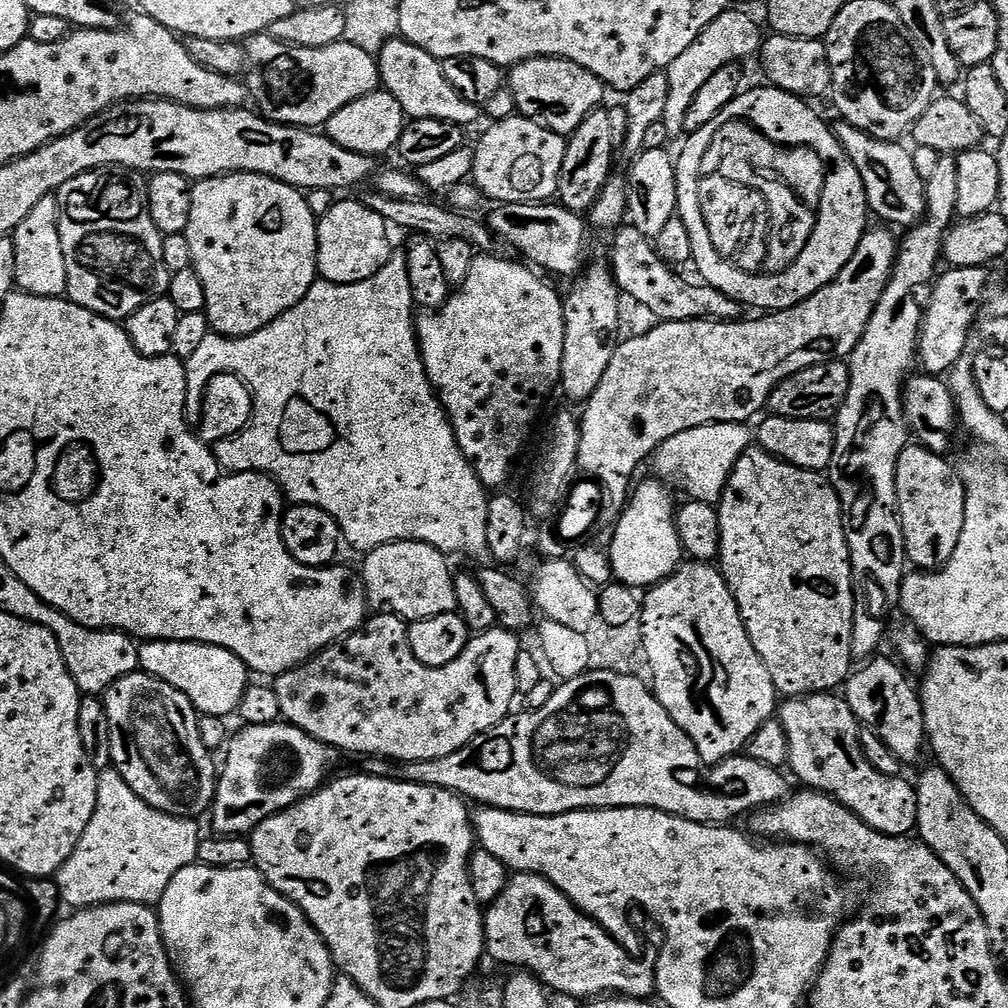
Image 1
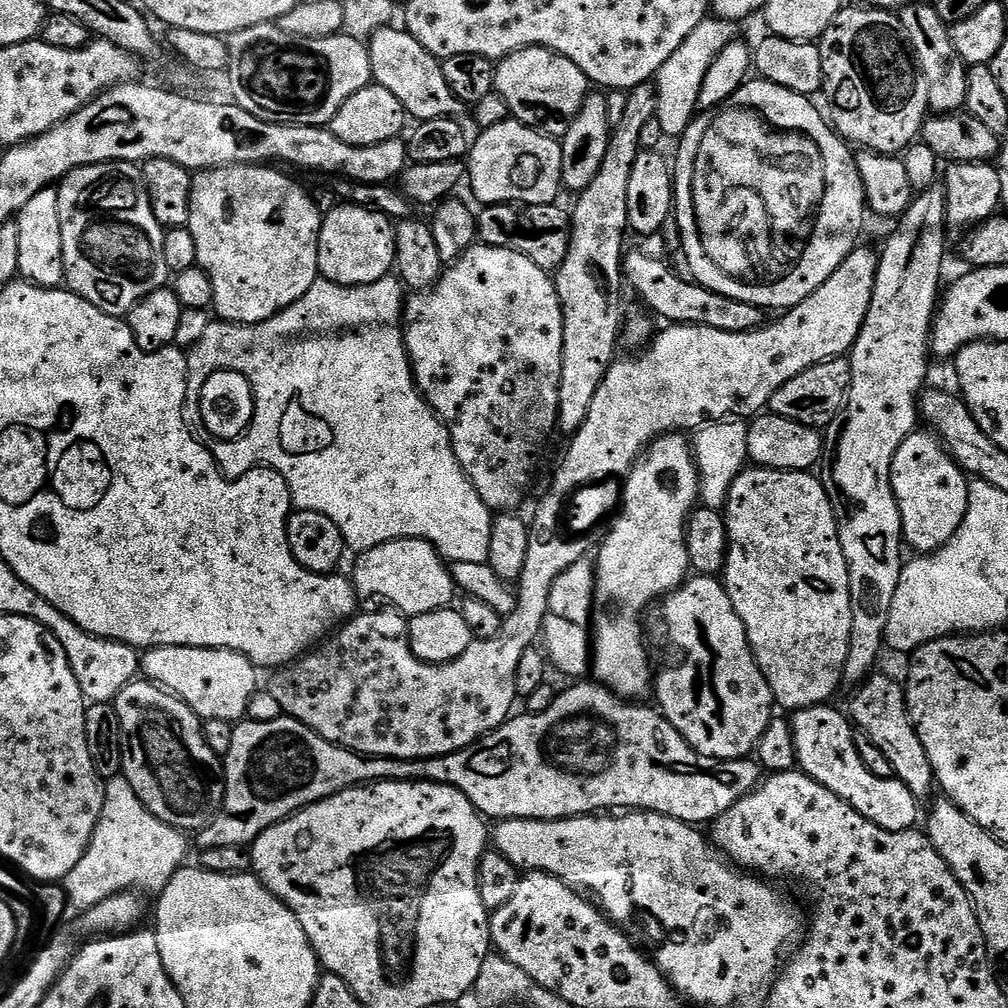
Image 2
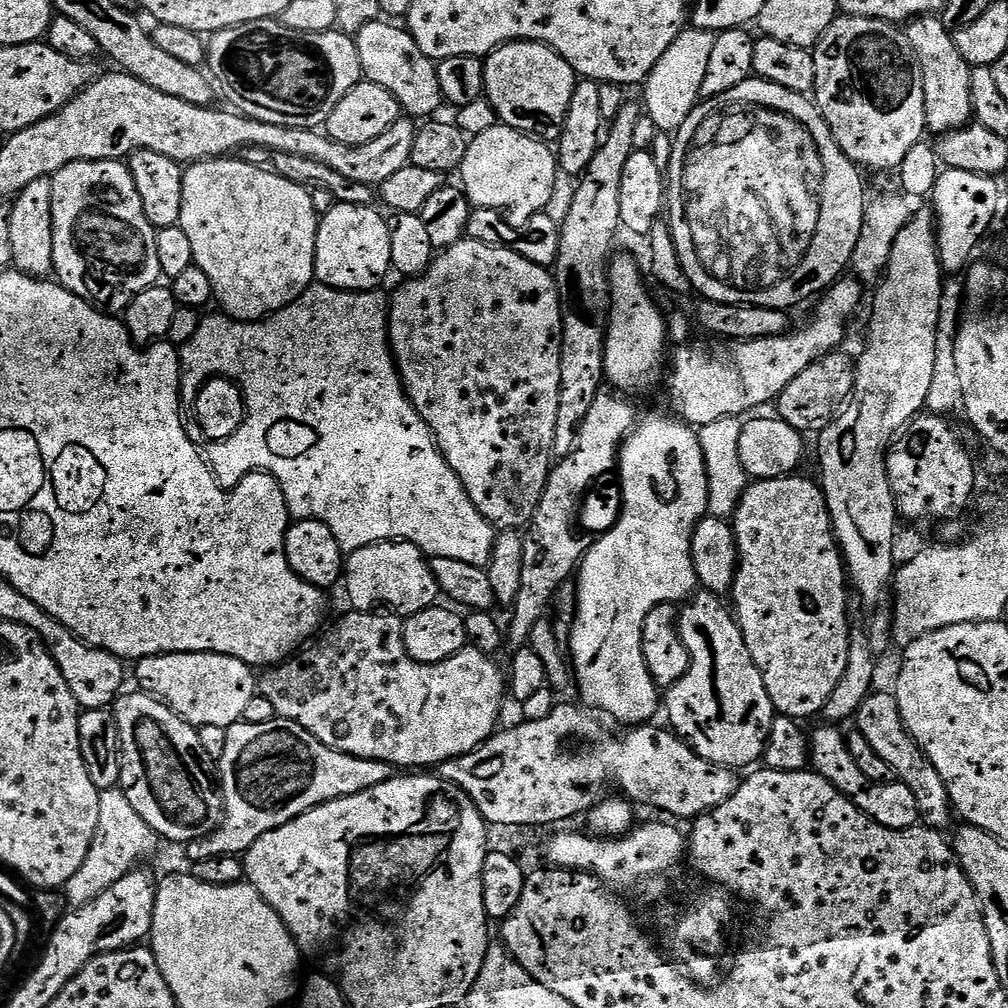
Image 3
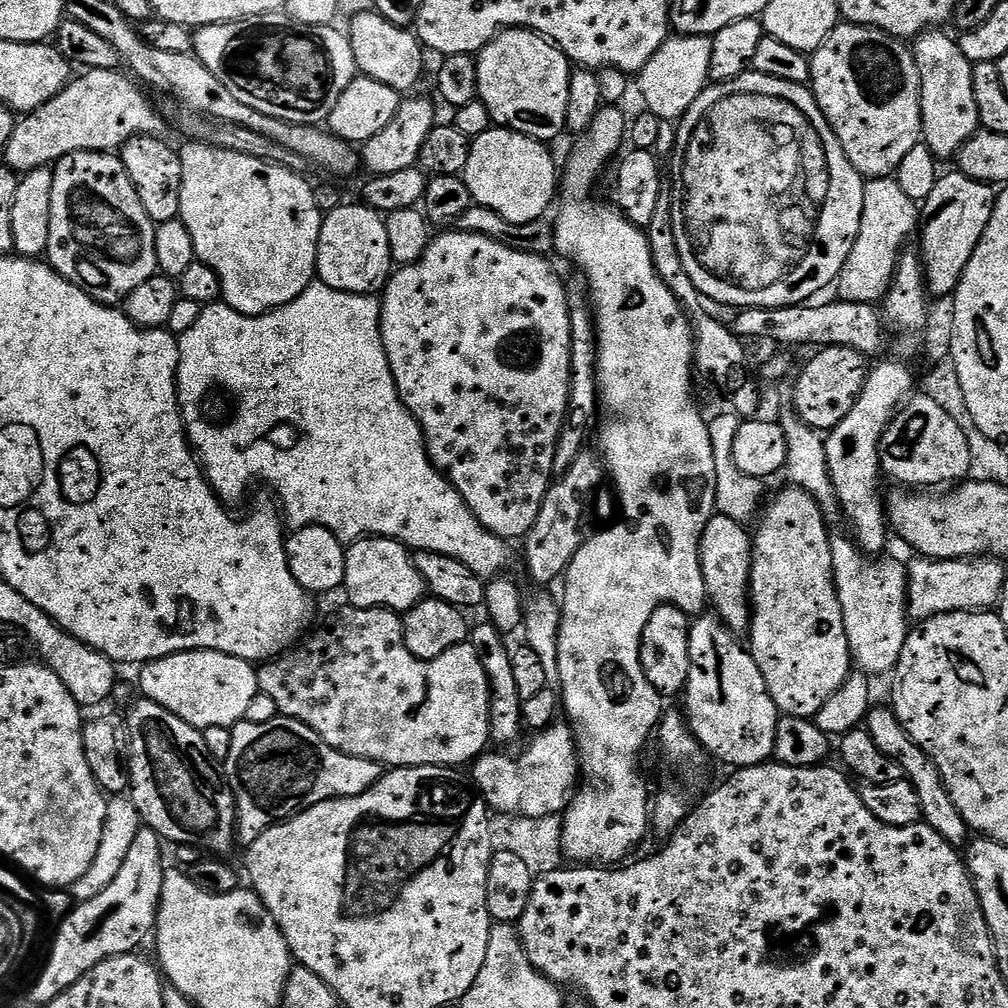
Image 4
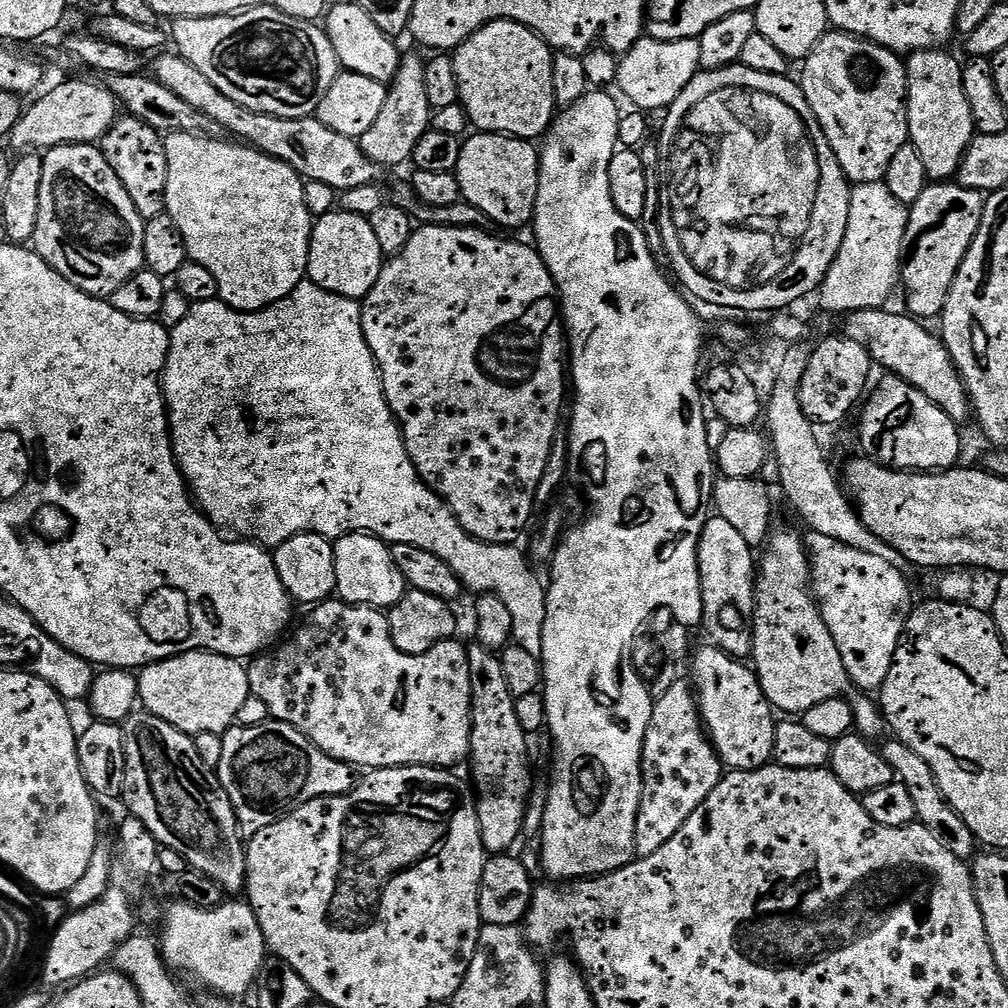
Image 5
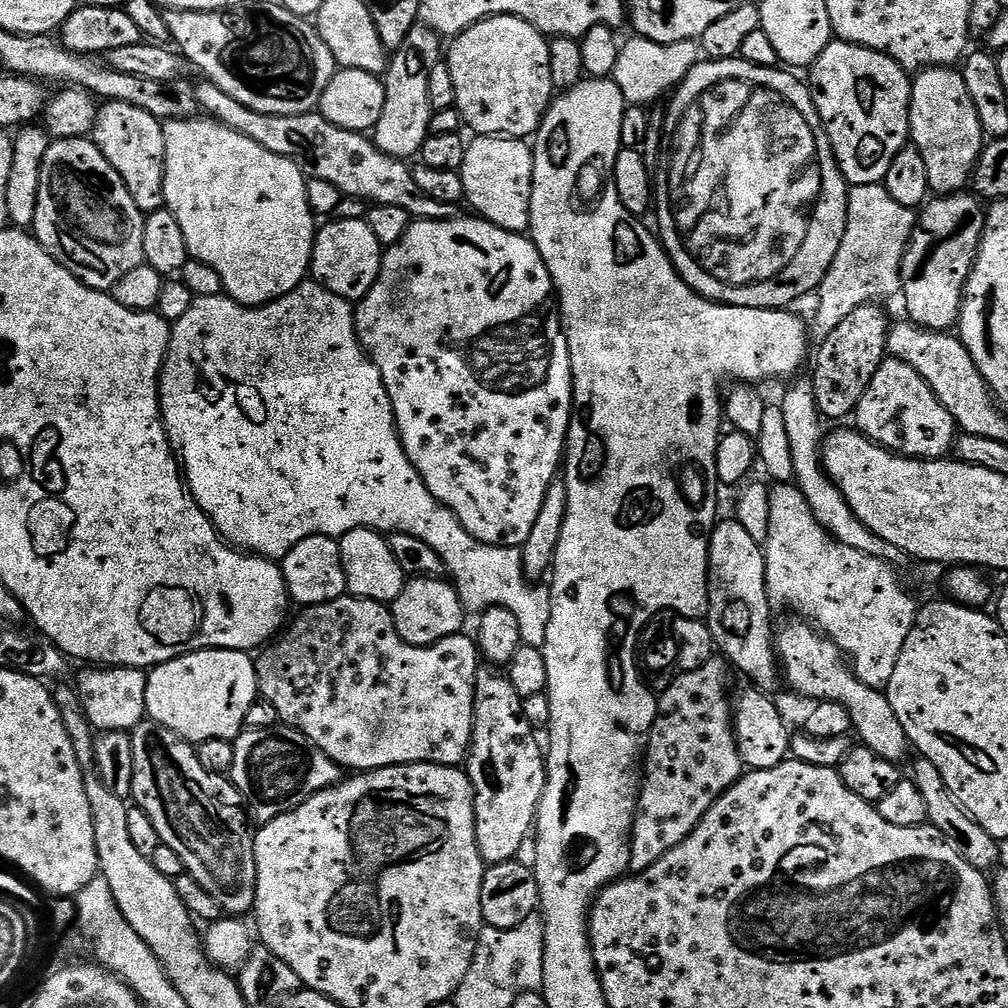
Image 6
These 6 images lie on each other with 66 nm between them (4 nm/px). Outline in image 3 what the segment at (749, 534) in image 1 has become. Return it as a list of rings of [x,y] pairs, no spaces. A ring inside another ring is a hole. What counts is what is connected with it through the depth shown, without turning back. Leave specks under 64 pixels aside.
[[[793,474],[773,480],[752,480],[742,494],[734,517],[738,559],[736,577],[732,579],[730,600],[734,605],[736,622],[742,630],[742,638],[750,650],[750,658],[754,658],[754,666],[758,666],[758,670],[762,674],[762,682],[766,682],[766,694],[770,694],[773,708],[781,716],[789,716],[791,720],[804,722],[807,721],[807,716],[812,716],[815,712],[816,715],[823,713],[826,698],[830,698],[834,686],[838,686],[838,678],[842,678],[842,674],[846,670],[846,658],[850,643],[850,627],[848,628],[848,592],[850,596],[850,588],[846,583],[846,565],[840,546],[836,542],[836,534],[832,530],[832,519],[828,513],[824,490],[815,479],[807,480],[806,477],[800,475]]]

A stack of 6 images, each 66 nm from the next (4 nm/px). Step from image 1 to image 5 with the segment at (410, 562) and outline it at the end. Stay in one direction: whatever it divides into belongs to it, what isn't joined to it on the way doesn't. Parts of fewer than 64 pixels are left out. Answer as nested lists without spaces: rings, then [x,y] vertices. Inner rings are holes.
[[[351,532],[335,541],[336,569],[340,574],[339,591],[350,604],[368,604],[381,610],[395,609],[410,585],[396,560],[395,551],[379,536],[366,532]]]

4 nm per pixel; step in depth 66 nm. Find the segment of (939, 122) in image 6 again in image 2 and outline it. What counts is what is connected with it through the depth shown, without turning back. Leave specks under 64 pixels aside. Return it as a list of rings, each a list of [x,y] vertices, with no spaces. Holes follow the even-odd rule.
[[[910,2],[899,9],[898,15],[912,48],[916,51],[916,65],[922,70],[922,78],[926,78],[929,109],[936,114],[961,111],[966,98],[968,68],[964,59],[954,50],[949,25],[944,24],[942,18],[938,18],[938,10],[931,3]]]

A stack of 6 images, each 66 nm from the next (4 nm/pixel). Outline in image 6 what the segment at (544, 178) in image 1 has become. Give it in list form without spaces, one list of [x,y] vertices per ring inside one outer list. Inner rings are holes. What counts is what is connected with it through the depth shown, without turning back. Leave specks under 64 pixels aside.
[[[476,136],[467,141],[467,146],[459,173],[464,200],[473,208],[469,209],[502,230],[527,233],[532,222],[533,145],[524,138]]]

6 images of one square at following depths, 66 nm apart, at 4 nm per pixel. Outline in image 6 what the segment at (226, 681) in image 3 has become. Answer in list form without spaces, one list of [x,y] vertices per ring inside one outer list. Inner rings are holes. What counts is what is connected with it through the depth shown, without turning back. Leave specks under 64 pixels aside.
[[[204,648],[200,652],[187,652],[185,656],[174,658],[165,664],[157,664],[155,668],[147,673],[148,681],[146,682],[146,716],[147,719],[153,720],[155,724],[166,726],[168,730],[174,730],[182,739],[191,742],[193,745],[200,745],[207,740],[231,740],[235,741],[245,727],[244,719],[247,711],[250,710],[253,703],[258,700],[258,689],[256,686],[256,665],[253,657],[247,652],[235,652],[229,648]]]

